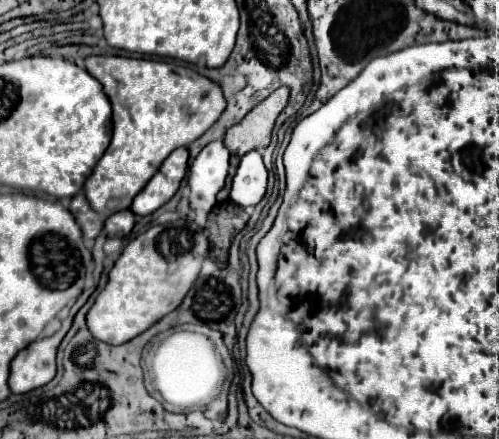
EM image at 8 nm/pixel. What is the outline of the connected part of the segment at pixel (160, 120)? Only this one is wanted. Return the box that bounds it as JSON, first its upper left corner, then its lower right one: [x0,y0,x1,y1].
[84,56,224,218]

